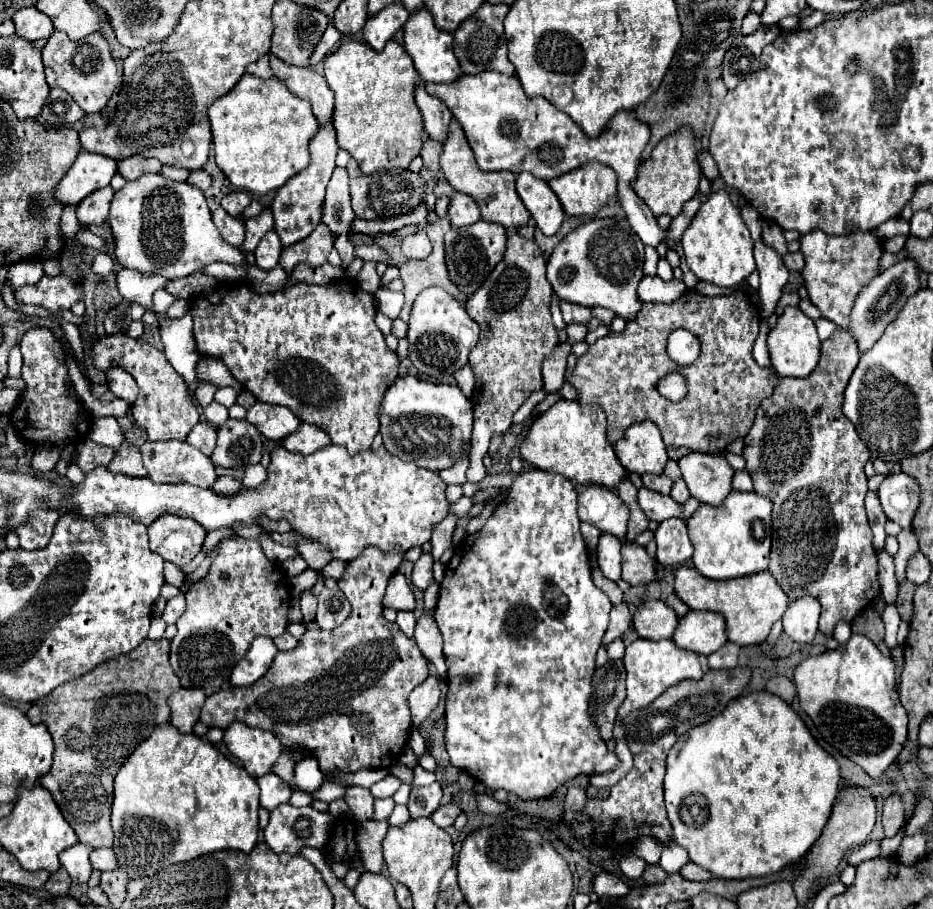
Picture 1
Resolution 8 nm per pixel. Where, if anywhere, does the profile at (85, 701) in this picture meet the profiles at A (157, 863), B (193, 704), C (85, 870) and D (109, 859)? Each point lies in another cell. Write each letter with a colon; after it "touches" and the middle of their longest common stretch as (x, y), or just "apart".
A: touches (116, 774)
B: touches (168, 704)
C: touches (86, 843)
D: touches (101, 847)

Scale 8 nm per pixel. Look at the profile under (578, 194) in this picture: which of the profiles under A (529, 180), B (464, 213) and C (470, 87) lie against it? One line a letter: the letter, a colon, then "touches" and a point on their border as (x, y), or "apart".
A: touches (556, 197)
B: apart
C: touches (586, 163)

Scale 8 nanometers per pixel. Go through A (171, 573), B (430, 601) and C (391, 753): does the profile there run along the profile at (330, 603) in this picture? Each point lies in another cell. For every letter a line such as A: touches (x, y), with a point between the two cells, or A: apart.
A: apart
B: apart
C: touches (348, 614)

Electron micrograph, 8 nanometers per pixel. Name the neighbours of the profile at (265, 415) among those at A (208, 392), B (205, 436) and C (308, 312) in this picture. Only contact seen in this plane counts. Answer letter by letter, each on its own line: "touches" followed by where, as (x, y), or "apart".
A: apart
B: apart
C: touches (281, 405)

